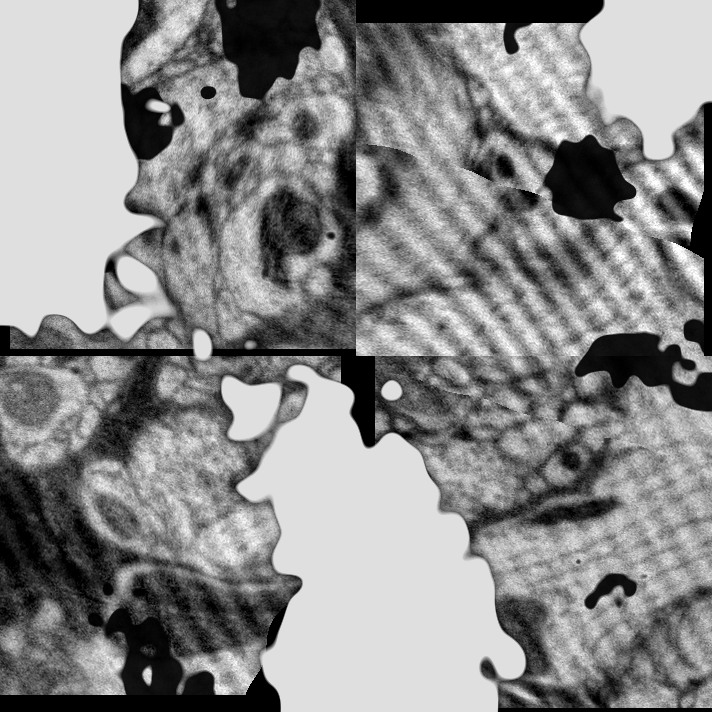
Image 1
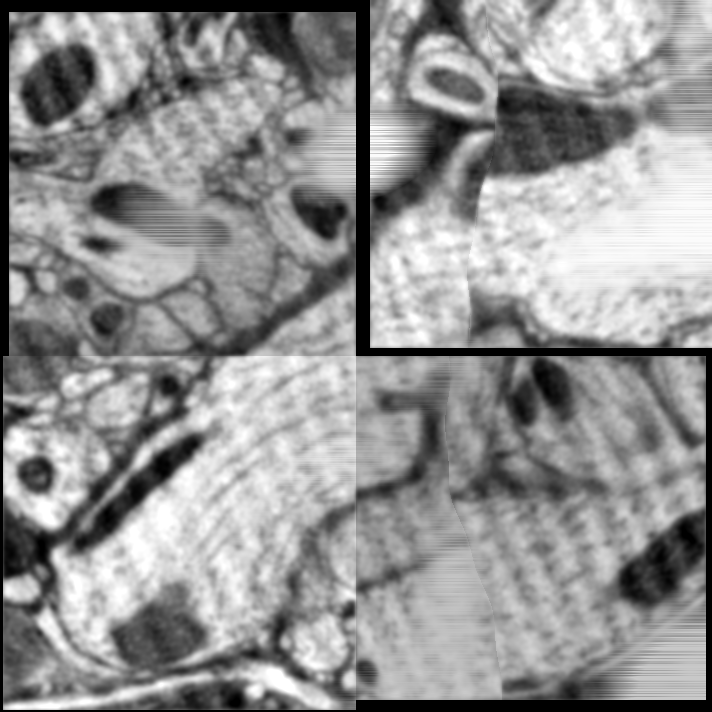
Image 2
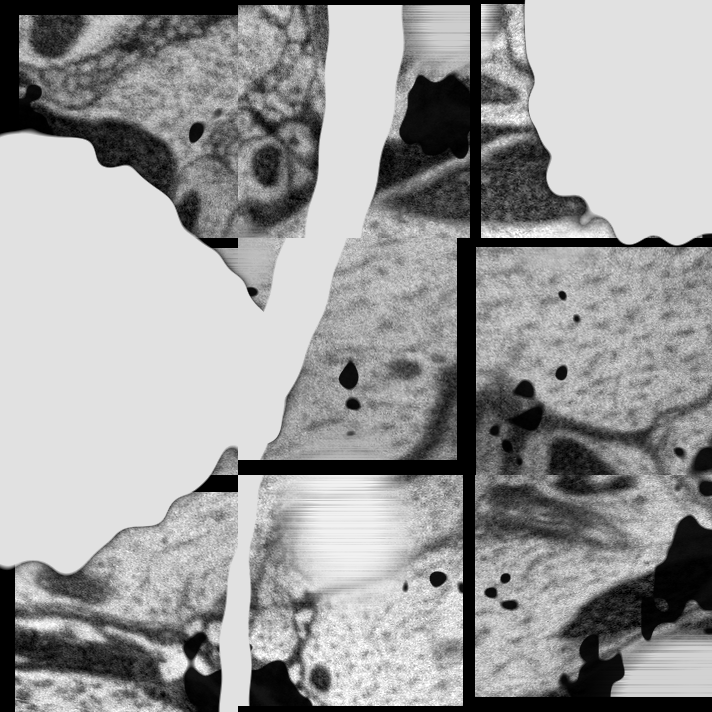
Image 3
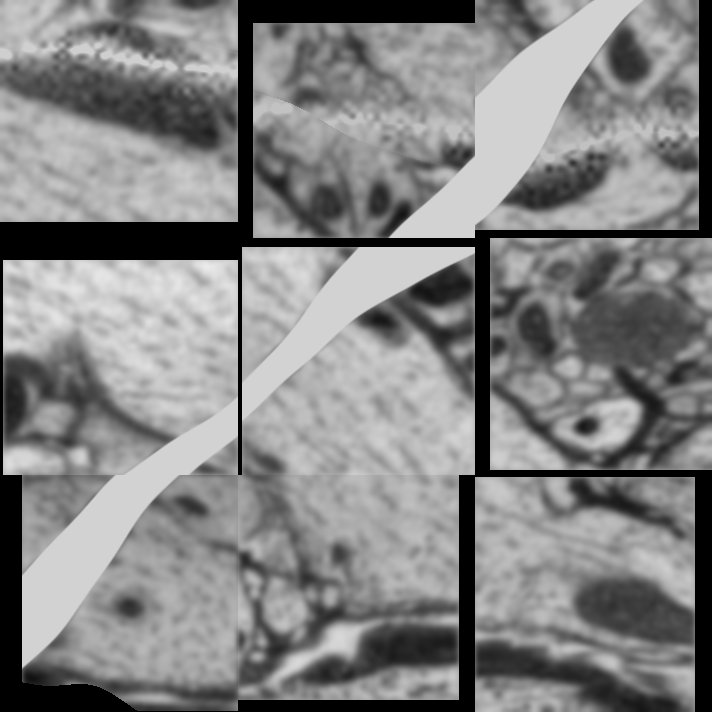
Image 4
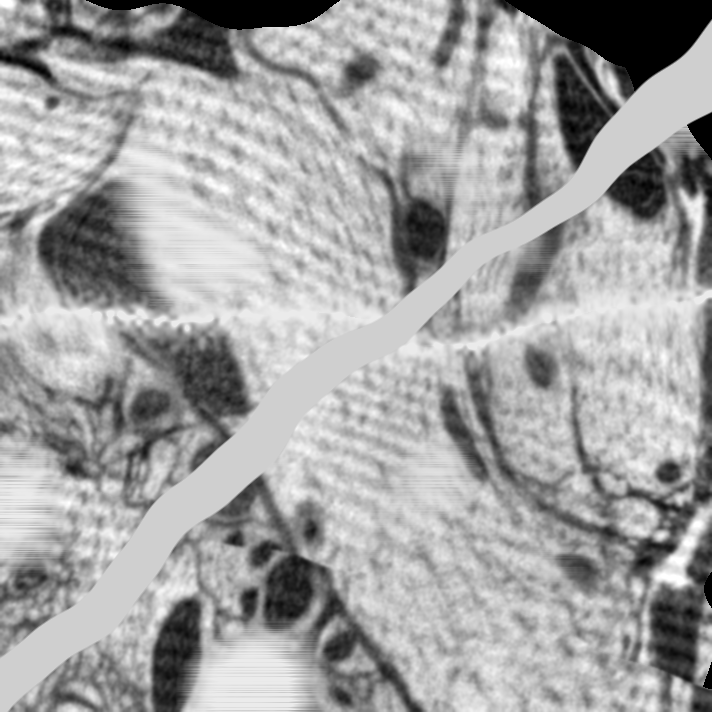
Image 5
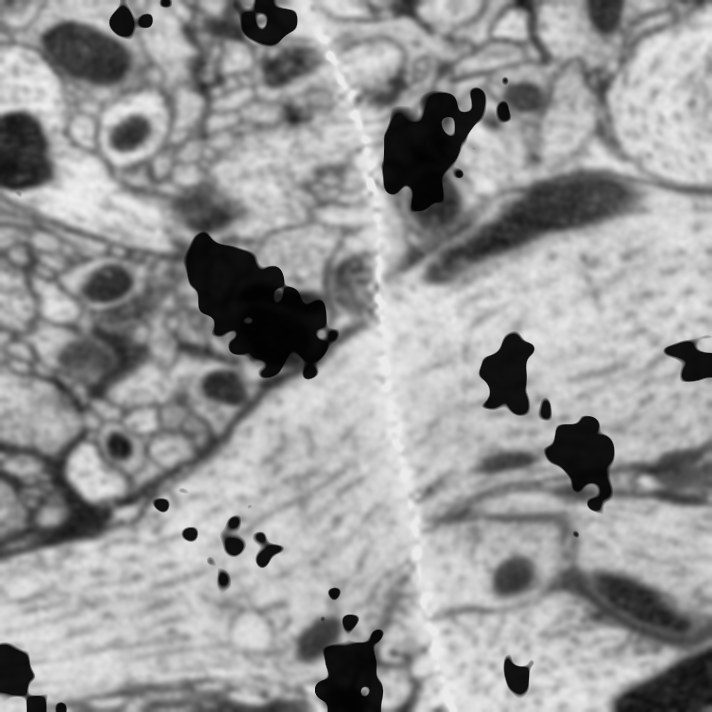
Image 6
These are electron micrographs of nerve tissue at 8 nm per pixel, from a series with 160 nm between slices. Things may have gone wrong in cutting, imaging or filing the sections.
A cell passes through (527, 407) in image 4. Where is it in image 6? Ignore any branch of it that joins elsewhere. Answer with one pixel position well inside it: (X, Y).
(168, 449)

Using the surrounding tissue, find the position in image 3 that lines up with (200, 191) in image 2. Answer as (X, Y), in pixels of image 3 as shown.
(197, 148)

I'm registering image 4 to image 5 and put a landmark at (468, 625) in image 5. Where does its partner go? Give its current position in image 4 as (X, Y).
(437, 459)

